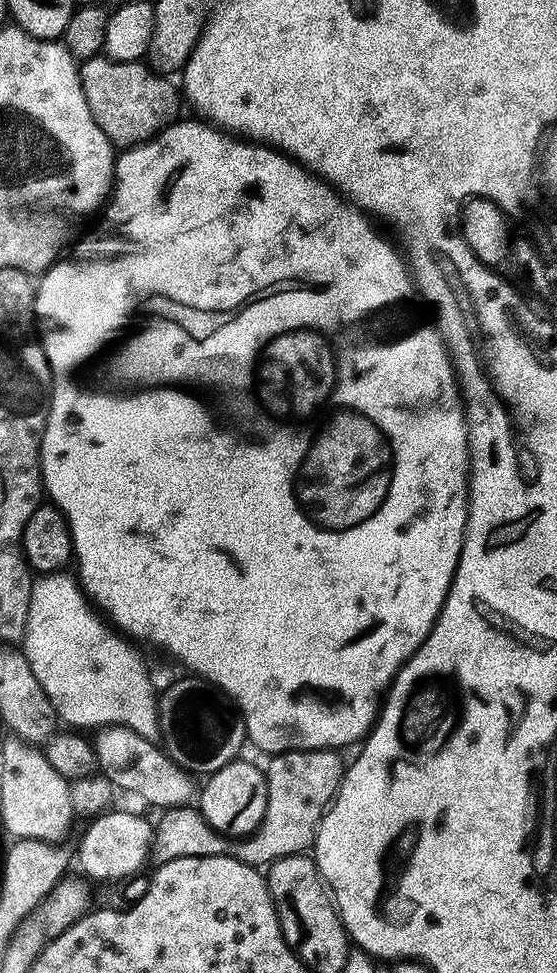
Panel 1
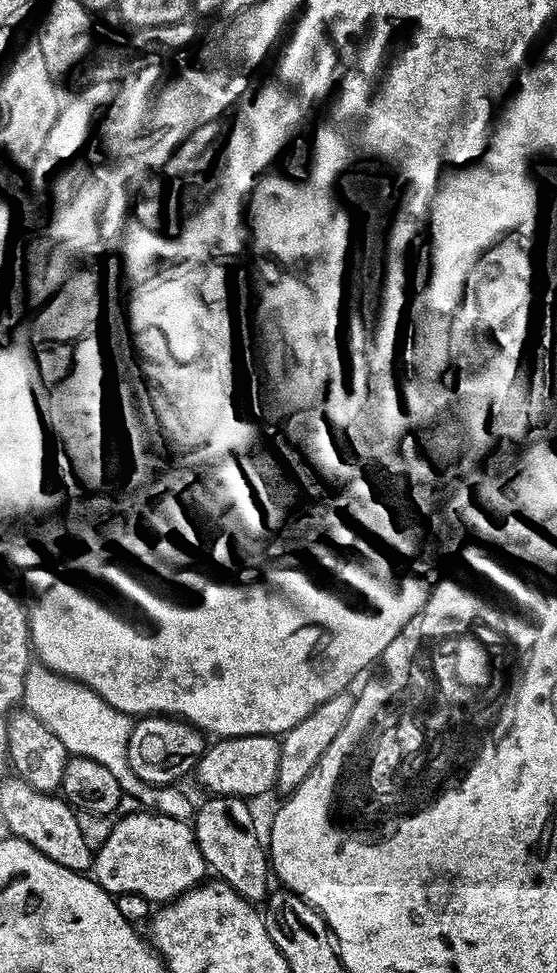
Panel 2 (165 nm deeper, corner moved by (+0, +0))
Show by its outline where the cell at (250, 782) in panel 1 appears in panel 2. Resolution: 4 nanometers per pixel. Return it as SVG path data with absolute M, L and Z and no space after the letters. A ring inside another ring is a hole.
M213 795L194 816L196 841L205 865L212 868L217 877L230 885L242 898L260 902L269 895L270 856L266 848L259 844L254 834L253 819L247 799L236 796Z

